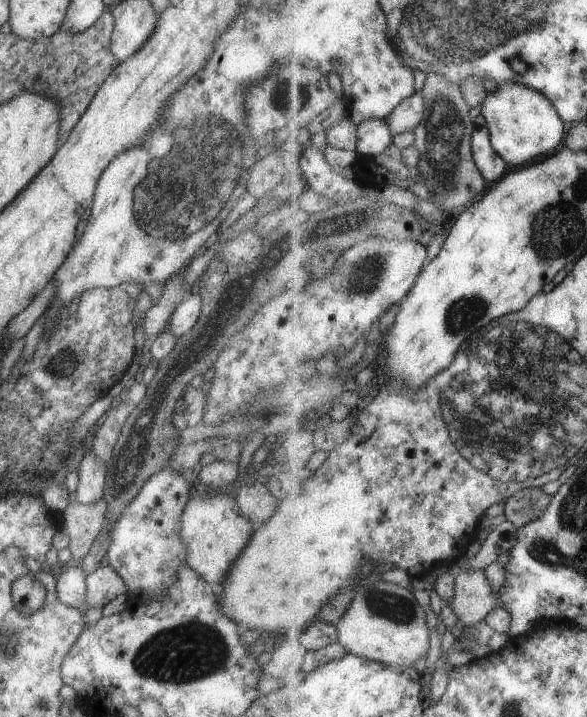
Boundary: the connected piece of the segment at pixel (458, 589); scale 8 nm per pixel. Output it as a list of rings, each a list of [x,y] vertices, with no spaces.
[[[466,568],[456,575],[455,594],[449,606],[465,627],[486,620],[486,616],[499,605],[500,600],[487,578],[486,571]]]

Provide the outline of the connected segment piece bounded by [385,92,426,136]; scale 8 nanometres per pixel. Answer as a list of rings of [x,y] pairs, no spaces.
[[[417,92],[401,102],[385,120],[391,132],[397,136],[401,132],[414,131],[425,116],[425,109],[425,99],[421,92]]]

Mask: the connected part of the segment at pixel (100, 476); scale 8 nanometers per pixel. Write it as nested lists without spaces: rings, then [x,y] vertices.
[[[92,452],[85,453],[78,465],[78,483],[72,494],[75,503],[90,503],[103,499],[106,464]]]

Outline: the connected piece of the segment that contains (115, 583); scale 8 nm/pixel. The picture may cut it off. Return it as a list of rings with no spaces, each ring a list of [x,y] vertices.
[[[99,565],[84,578],[86,584],[86,609],[103,607],[119,594],[127,592],[122,578],[109,565]]]

